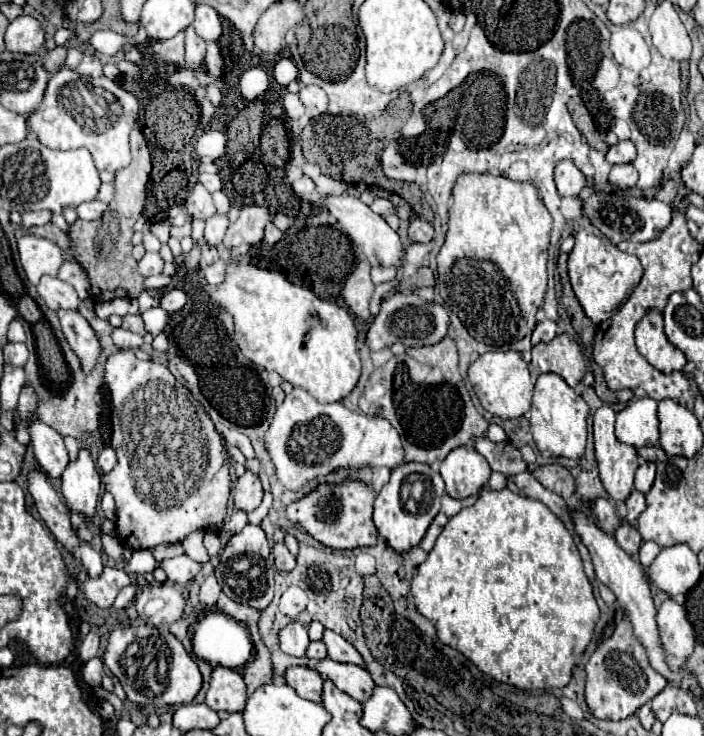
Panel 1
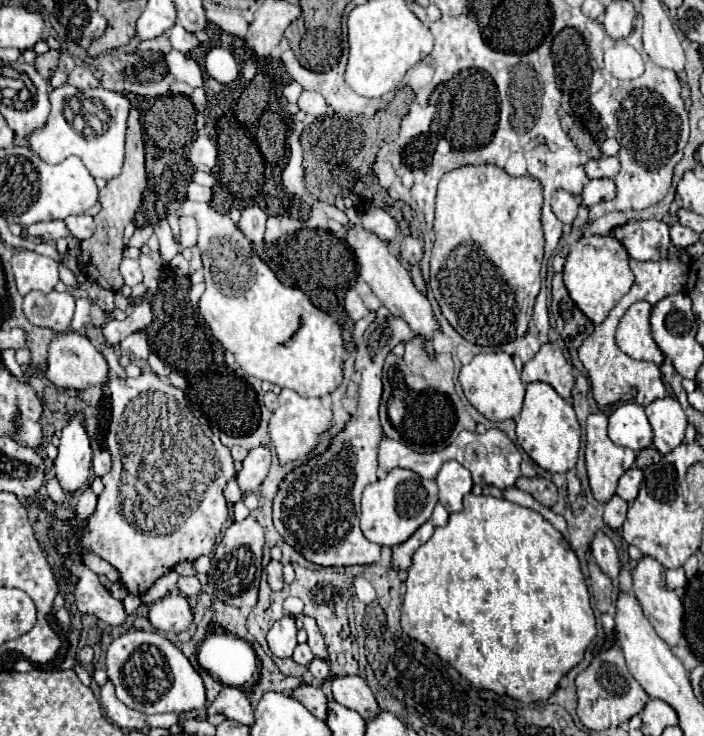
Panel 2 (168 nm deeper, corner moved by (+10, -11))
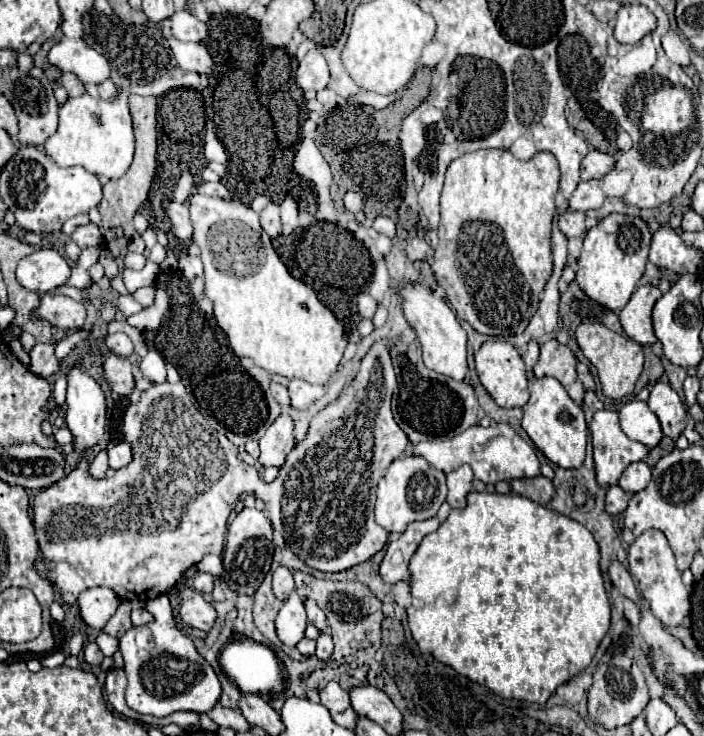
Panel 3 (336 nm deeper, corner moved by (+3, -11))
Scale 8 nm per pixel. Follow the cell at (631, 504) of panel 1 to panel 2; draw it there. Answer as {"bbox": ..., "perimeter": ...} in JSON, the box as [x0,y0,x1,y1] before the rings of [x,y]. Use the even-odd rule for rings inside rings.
{"bbox":[604,496,628,530],"perimeter":[[[614,496],[608,504],[606,504],[606,510],[604,510],[604,522],[612,528],[612,530],[620,530],[624,520],[626,520],[626,514],[628,514],[628,504],[620,498],[620,496]]]}

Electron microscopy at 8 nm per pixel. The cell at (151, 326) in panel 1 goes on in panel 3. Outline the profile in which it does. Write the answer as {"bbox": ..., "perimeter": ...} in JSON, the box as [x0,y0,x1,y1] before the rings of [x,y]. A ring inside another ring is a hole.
{"bbox":[139,350,167,384],"perimeter":[[[149,350],[147,356],[143,356],[139,368],[141,368],[145,380],[149,380],[149,382],[157,382],[157,384],[165,382],[165,376],[167,376],[165,360],[163,360],[163,356],[161,356],[157,350]]]}

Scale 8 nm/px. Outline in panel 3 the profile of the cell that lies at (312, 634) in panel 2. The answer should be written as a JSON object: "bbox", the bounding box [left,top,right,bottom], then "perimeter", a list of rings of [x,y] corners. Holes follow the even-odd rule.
{"bbox":[305,598,325,630],"perimeter":[[[313,598],[305,600],[305,608],[307,608],[307,618],[311,624],[315,624],[319,630],[325,628],[325,614],[323,610],[317,606],[317,602]]]}

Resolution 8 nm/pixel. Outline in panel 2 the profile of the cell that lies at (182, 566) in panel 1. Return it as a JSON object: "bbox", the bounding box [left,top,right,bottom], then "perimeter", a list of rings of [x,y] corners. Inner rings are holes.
{"bbox":[176,576,202,596],"perimeter":[[[180,576],[176,588],[178,588],[184,596],[198,596],[200,590],[202,590],[198,578],[194,578],[194,576]]]}

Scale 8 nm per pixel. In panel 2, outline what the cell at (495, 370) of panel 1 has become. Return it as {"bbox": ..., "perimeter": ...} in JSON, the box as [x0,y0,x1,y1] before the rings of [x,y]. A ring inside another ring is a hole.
{"bbox":[458,352,524,422],"perimeter":[[[504,352],[478,354],[466,366],[462,366],[458,376],[466,400],[490,422],[502,422],[508,418],[518,418],[524,400],[524,384],[520,382],[520,374],[512,364],[512,358]]]}

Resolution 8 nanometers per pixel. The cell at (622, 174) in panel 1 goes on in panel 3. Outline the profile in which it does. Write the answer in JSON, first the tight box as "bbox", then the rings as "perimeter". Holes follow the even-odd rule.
{"bbox":[569,180,605,212],"perimeter":[[[589,180],[589,182],[579,182],[575,192],[569,198],[569,208],[571,212],[587,212],[587,210],[597,210],[601,208],[605,200],[605,194],[601,190],[599,180]]]}

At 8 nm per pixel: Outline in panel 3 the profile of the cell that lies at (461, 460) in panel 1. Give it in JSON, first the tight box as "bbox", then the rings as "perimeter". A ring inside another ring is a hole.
{"bbox":[447,464,473,508],"perimeter":[[[465,464],[453,472],[447,474],[447,502],[451,508],[465,508],[465,498],[471,492],[471,480],[473,480],[473,470]]]}

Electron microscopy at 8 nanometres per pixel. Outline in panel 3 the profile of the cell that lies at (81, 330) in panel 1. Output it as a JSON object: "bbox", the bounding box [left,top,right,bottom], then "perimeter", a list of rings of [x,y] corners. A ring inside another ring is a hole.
{"bbox":[103,354,135,396],"perimeter":[[[107,354],[103,370],[105,370],[105,378],[113,392],[121,396],[129,396],[133,392],[135,378],[131,372],[133,370],[131,362],[127,358],[119,358],[117,354]]]}

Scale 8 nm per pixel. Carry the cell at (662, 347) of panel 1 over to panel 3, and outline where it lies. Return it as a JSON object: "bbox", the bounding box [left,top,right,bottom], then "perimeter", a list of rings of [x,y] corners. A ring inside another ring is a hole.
{"bbox":[619,284,661,344],"perimeter":[[[643,284],[633,292],[631,300],[619,312],[619,320],[625,328],[625,334],[631,340],[639,344],[653,344],[657,340],[651,324],[651,310],[659,298],[661,290],[657,286]]]}

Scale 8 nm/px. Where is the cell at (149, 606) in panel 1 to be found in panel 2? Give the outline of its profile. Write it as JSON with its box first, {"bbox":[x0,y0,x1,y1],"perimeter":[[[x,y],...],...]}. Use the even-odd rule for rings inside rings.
{"bbox":[148,594,192,632],"perimeter":[[[168,594],[148,606],[148,620],[158,632],[182,632],[192,622],[190,604],[180,594]]]}

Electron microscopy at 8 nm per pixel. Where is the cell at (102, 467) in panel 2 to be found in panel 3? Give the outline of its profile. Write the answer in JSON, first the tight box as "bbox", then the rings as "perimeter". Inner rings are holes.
{"bbox":[107,442,131,470],"perimeter":[[[129,442],[109,444],[107,452],[109,452],[109,466],[111,466],[113,470],[119,470],[119,468],[123,468],[125,464],[131,462],[131,444],[129,444]]]}

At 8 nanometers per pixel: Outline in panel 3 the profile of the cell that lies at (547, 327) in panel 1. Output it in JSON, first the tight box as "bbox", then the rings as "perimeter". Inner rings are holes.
{"bbox":[523,340,539,376],"perimeter":[[[531,340],[531,342],[527,344],[525,352],[523,352],[523,362],[525,362],[525,368],[527,368],[529,376],[533,374],[533,366],[535,366],[535,362],[537,362],[537,358],[539,358],[539,344],[537,344],[535,340]]]}

